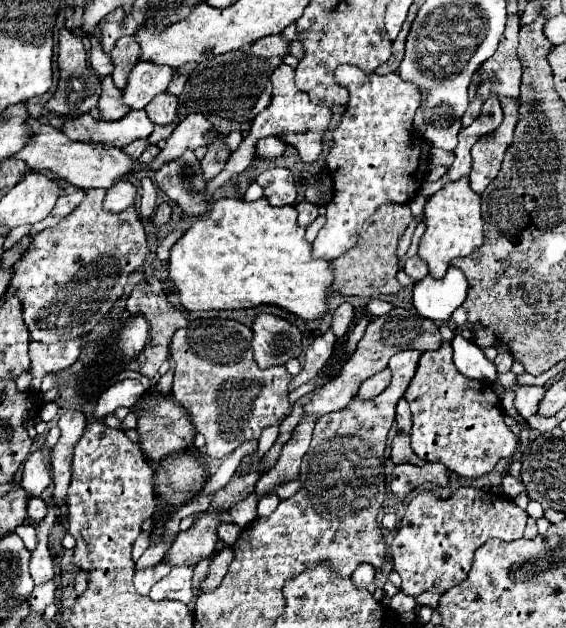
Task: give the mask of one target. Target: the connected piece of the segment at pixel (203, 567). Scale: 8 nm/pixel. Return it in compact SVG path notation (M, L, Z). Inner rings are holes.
M203 559L201 563L197 563L193 569L195 569L195 579L193 579L193 587L195 587L195 593L193 593L193 599L195 599L195 595L199 593L199 585L201 585L201 581L205 579L205 575L207 575L207 567L209 567L209 563L211 563L211 559Z

